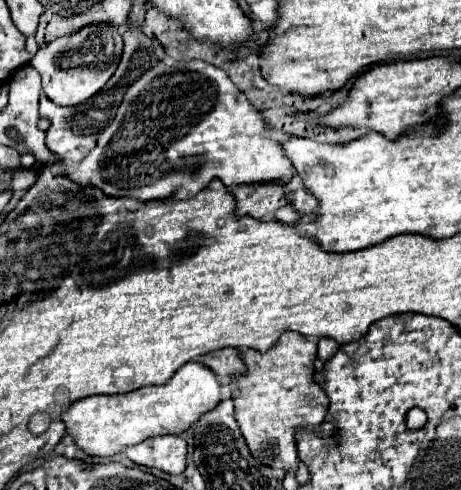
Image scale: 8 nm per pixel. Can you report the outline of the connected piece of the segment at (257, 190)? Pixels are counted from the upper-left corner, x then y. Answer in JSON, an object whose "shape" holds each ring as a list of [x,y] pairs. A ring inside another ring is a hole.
{"shape":[[[281,184],[237,186],[229,194],[237,202],[237,216],[253,216],[255,220],[263,220],[287,204]]]}

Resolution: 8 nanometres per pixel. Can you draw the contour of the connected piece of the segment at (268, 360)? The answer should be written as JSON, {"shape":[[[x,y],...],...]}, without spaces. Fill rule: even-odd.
{"shape":[[[285,332],[269,352],[245,350],[241,352],[245,372],[231,376],[231,392],[235,402],[235,418],[243,432],[249,452],[269,468],[297,470],[295,430],[315,430],[327,414],[327,396],[313,384],[313,362],[317,358],[317,344],[309,342],[297,332]]]}

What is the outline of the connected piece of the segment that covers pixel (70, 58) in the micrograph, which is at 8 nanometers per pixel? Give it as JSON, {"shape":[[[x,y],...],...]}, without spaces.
{"shape":[[[93,24],[83,26],[69,36],[61,36],[53,40],[47,48],[41,48],[33,56],[31,66],[41,74],[43,92],[45,96],[49,96],[49,100],[53,100],[57,106],[77,106],[95,96],[107,84],[107,80],[117,70],[121,54],[123,38],[117,28],[109,24]]]}

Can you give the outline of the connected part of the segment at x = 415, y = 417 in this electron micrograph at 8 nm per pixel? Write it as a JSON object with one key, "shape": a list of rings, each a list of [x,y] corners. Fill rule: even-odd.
{"shape":[[[413,408],[413,410],[407,414],[407,426],[409,426],[411,430],[419,430],[423,424],[425,424],[425,412],[421,412],[419,408]]]}

